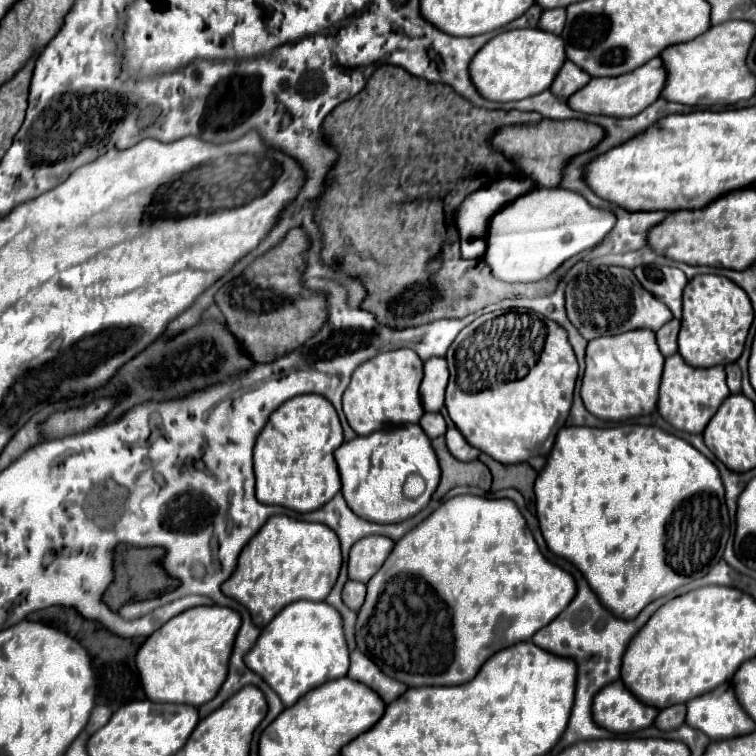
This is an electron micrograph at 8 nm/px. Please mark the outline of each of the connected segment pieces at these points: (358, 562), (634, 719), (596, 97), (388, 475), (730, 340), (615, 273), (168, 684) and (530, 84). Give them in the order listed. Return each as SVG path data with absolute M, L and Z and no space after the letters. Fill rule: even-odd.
M368 536L358 540L348 554L348 578L358 582L368 582L376 570L384 564L394 542L384 536Z
M620 680L604 686L592 700L592 718L614 734L630 734L654 724L658 710L642 704Z
M652 58L644 66L622 74L618 78L590 78L588 86L582 90L576 90L572 96L568 96L568 106L572 110L584 112L584 114L604 114L604 116L616 116L616 118L628 118L638 114L640 110L648 108L652 102L660 98L660 90L666 82L666 70L660 58Z
M404 424L388 430L378 430L368 436L356 436L350 442L344 442L334 452L342 494L350 510L370 522L404 522L424 510L440 482L440 468L430 444L430 438L418 424ZM408 474L420 474L426 480L426 490L420 498L408 500L402 494L402 484Z
M716 274L694 276L684 288L684 312L678 334L678 352L692 366L710 368L736 362L754 318L752 304L740 286Z
M590 266L576 278L572 278L566 286L566 310L570 322L586 340L614 336L636 328L648 328L656 332L672 318L668 306L648 294L648 290L644 290L640 282L636 282L632 270L620 266Z
M196 606L170 618L164 626L152 632L136 652L136 668L140 672L140 684L146 698L150 702L172 702L192 706L200 706L208 702L208 698L214 698L216 690L220 690L220 682L224 682L224 674L228 672L228 658L238 628L240 616L224 606Z
M538 28L506 30L488 40L472 58L468 72L478 94L492 102L522 100L540 90L548 90L552 78L564 64L564 42L560 36L548 34Z

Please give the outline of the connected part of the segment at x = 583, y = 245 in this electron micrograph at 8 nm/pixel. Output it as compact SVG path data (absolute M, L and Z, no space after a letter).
M538 188L532 190L520 198L516 198L512 204L504 206L492 220L488 228L488 250L484 256L484 262L492 268L496 278L504 282L536 282L546 276L550 276L562 262L568 258L594 248L600 244L614 228L616 216L610 208L594 208L588 204L588 200L572 190L564 188Z

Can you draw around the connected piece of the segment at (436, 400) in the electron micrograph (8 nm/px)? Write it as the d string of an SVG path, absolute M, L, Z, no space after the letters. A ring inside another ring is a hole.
M430 358L424 364L424 382L420 386L420 396L426 412L440 412L444 406L444 392L448 384L448 364L446 358Z

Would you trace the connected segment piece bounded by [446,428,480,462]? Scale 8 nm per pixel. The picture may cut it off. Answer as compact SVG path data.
M450 428L446 432L446 444L448 444L448 450L454 458L462 460L462 462L468 462L468 460L476 460L480 456L480 450L470 446L464 436L456 430L456 428Z

